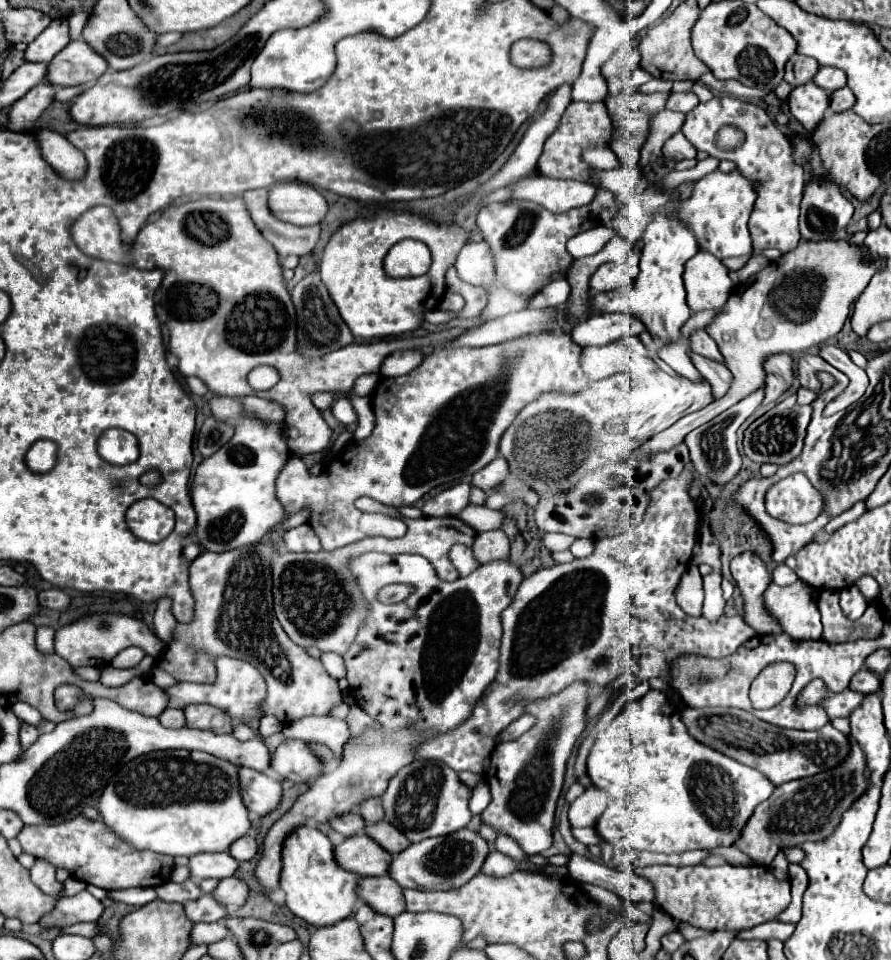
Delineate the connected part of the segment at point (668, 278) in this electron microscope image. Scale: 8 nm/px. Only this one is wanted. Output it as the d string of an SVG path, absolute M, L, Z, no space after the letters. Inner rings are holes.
M663 191L663 193L671 195L671 201L659 207L647 223L647 229L643 233L643 249L641 249L641 273L637 281L627 289L597 293L595 297L591 297L591 309L595 299L595 311L635 313L635 317L645 323L647 331L665 343L667 339L675 339L675 335L679 335L679 327L687 321L687 315L691 315L685 303L685 287L681 275L683 275L683 265L699 251L699 245L691 227L687 227L679 219L677 213L681 201L679 193L677 191Z

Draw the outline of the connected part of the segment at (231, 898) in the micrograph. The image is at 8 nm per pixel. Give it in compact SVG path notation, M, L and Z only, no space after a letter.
M231 877L231 879L221 879L219 887L215 889L215 899L219 899L219 903L223 903L225 907L241 907L247 901L249 895L249 887L245 881Z

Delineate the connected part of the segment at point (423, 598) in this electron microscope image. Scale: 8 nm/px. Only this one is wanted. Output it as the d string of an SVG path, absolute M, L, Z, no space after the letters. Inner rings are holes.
M365 553L361 557L355 557L351 561L351 573L357 577L357 583L363 591L363 597L369 601L371 605L371 615L367 619L367 623L361 627L355 643L349 647L349 651L345 653L345 667L347 667L347 681L349 681L349 691L351 695L355 697L355 703L367 713L371 715L375 721L379 721L385 729L395 729L395 727L415 727L419 731L425 731L425 729L437 729L437 733L441 735L443 731L449 731L451 727L457 727L459 723L463 723L463 719L467 719L467 715L471 713L471 707L473 703L477 703L477 699L483 695L485 687L495 679L495 671L499 669L499 643L501 643L501 611L513 601L515 593L517 593L517 587L521 583L521 575L519 575L519 569L509 561L499 561L499 563L487 563L487 565L481 565L477 567L469 577L463 577L463 579L457 579L453 583L447 583L447 581L441 581L435 573L435 569L431 567L431 563L427 563L425 557L421 555L385 555L385 553ZM389 583L405 583L409 585L413 591L411 595L401 601L401 603L381 603L377 601L377 593L383 585L389 585Z

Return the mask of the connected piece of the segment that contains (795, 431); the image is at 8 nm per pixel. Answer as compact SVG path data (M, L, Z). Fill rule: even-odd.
M795 395L785 397L771 411L767 411L763 417L759 417L755 423L749 425L749 429L745 431L745 439L743 439L745 455L755 463L777 463L777 465L789 463L803 449L805 429L811 421L811 413L813 413L813 407L811 405L803 405L803 407L797 405Z

